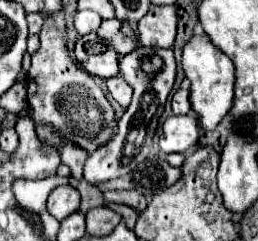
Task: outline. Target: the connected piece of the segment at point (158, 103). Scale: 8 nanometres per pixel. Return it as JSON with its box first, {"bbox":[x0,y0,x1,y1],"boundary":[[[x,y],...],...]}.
{"bbox":[84,48,176,184],"boundary":[[[138,48],[126,56],[120,56],[118,66],[120,66],[120,76],[132,86],[132,90],[142,90],[142,98],[132,98],[124,116],[118,120],[118,132],[104,146],[94,150],[90,154],[90,158],[86,160],[84,178],[90,184],[120,178],[120,176],[128,174],[132,168],[136,168],[140,162],[146,160],[160,114],[164,112],[166,98],[168,98],[168,94],[174,86],[174,78],[176,78],[176,62],[174,62],[170,48],[168,50]]]}

